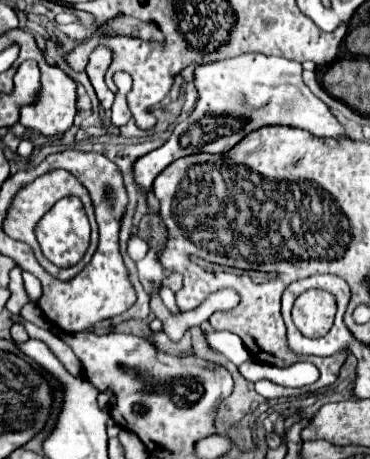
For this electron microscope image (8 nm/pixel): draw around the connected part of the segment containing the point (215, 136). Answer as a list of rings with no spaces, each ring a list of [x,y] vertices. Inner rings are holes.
[[[259,52],[241,54],[231,60],[217,60],[209,64],[195,66],[195,88],[197,88],[197,106],[191,116],[179,122],[171,138],[157,150],[141,156],[133,164],[133,178],[141,192],[149,194],[151,184],[159,172],[163,172],[171,162],[181,156],[195,152],[223,154],[243,140],[249,132],[263,126],[293,126],[309,130],[319,138],[343,140],[347,136],[345,126],[333,116],[327,104],[323,104],[301,80],[301,64],[285,58],[265,56]],[[217,120],[225,122],[217,122]],[[239,120],[239,122],[229,122]]]

